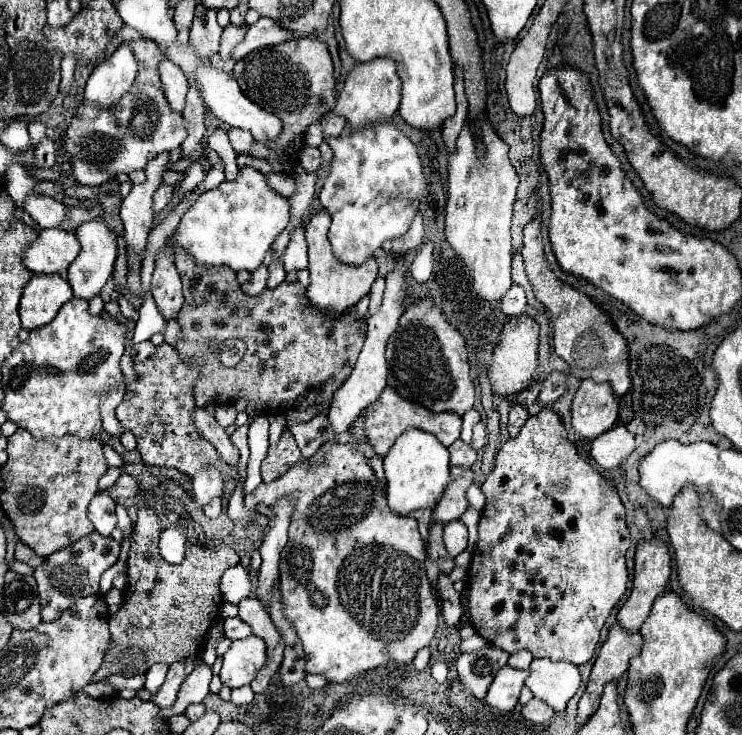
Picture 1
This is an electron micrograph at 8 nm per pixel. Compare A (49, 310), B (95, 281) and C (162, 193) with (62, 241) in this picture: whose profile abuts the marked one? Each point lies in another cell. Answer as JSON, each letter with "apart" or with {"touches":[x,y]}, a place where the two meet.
{"A":{"touches":[46,274]},"B":{"touches":[78,251]},"C":"apart"}

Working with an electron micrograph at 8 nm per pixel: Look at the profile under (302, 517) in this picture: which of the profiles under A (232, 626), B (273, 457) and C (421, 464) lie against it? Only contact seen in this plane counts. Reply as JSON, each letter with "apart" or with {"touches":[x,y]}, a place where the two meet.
{"A":"apart","B":{"touches":[283,474]},"C":{"touches":[387,502]}}

